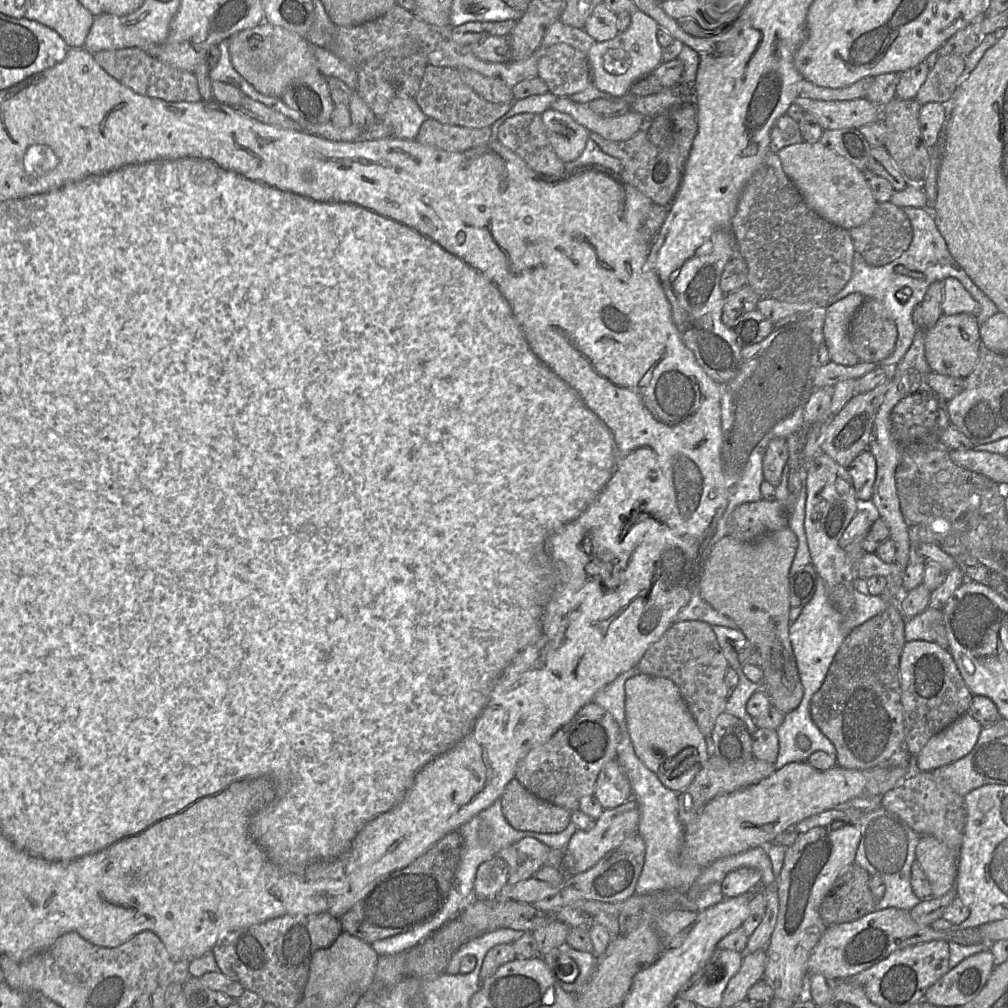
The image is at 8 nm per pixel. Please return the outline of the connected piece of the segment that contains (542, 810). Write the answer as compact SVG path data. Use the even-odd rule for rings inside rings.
M516 778L507 784L499 800L504 817L517 830L559 833L571 821L571 811L537 797Z

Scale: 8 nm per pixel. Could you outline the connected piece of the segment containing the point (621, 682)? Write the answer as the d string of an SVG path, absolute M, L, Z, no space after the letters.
M637 666L620 674L613 682L608 684L593 697L594 703L607 710L617 722L620 732L621 724L626 724L625 714L625 682L630 677L639 674Z

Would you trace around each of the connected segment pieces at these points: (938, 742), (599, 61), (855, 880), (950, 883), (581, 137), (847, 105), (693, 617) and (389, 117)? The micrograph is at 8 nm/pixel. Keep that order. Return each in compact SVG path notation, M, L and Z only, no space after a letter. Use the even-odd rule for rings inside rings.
M968 712L932 736L914 758L913 771L932 771L971 752L982 726Z
M641 8L633 13L628 28L614 38L596 41L588 51L587 57L591 69L592 84L612 97L626 95L637 80L646 77L663 61L663 47L658 41L657 21Z
M856 863L835 880L820 905L820 916L827 926L855 921L876 909L869 880L871 875Z
M920 836L915 856L930 882L931 897L941 897L955 887L957 856L944 843L933 836Z
M552 108L541 113L548 140L557 156L565 163L583 152L590 131L577 123L569 114Z
M797 97L794 103L814 116L823 130L858 129L881 118L881 109L866 98L822 101Z
M693 580L691 598L676 616L676 622L683 621L702 621L709 625L738 629L732 619L719 613L703 600Z
M395 98L379 120L390 127L392 136L399 139L415 139L422 123L428 117L414 98Z

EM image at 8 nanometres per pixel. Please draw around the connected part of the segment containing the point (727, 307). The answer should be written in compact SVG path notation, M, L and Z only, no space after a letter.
M747 284L732 293L725 294L722 322L733 329L745 314L756 310L760 300L761 297Z

